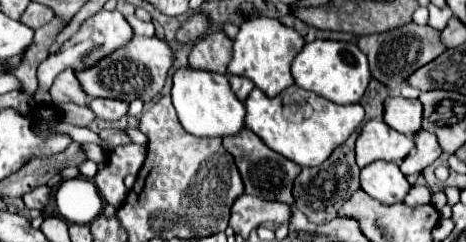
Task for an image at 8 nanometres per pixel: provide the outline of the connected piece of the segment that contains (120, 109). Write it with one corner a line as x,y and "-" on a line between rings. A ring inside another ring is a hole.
93,99
89,107
95,111
99,119
107,119
107,121
117,121
125,117
129,111
129,103
119,99

